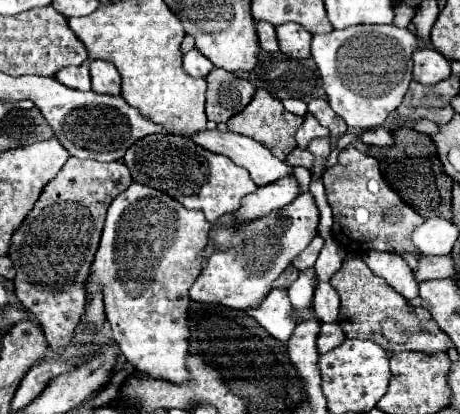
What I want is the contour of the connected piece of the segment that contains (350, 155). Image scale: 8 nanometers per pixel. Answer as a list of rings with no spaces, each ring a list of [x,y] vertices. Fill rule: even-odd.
[[[347,147],[339,153],[335,167],[323,173],[327,201],[333,209],[333,237],[343,245],[351,255],[363,255],[367,251],[393,251],[397,255],[413,253],[421,257],[419,249],[413,247],[411,233],[425,219],[416,213],[383,181],[379,163],[375,157],[369,157],[355,147]],[[369,183],[377,183],[379,189],[373,191]]]

